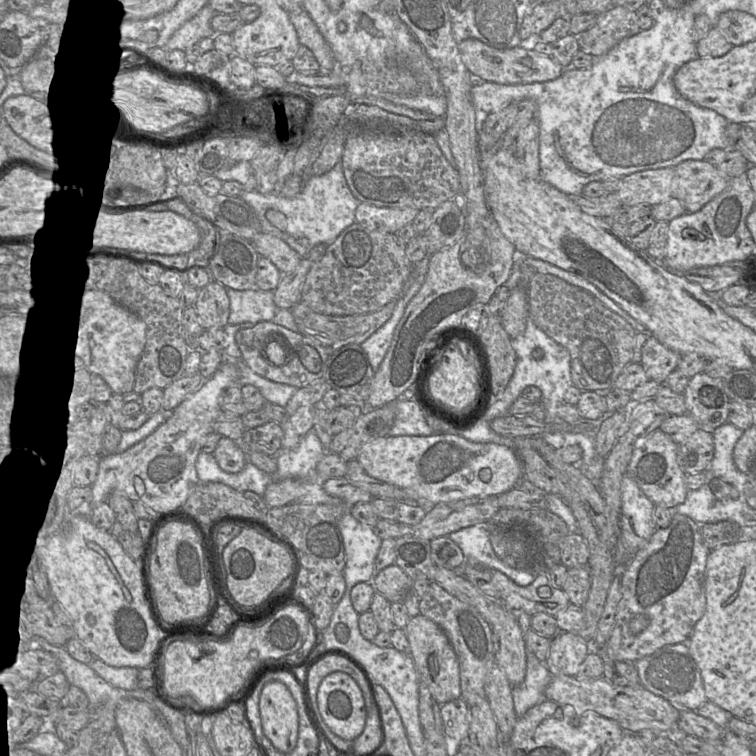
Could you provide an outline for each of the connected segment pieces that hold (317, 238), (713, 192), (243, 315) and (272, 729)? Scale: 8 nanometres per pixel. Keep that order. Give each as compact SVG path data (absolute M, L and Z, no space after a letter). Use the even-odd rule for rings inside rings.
M229 156L225 166L213 174L221 181L235 180L244 186L241 198L255 211L259 222L260 232L272 234L285 241L302 258L318 244L331 244L338 235L355 222L355 210L361 203L354 197L349 189L341 163L335 165L330 171L308 178L302 190L296 196L286 198L277 192L263 194L255 189L255 173L250 162L241 161L236 164L229 163ZM275 210L284 216L284 225L274 225L267 218L267 212Z
M686 160L674 167L672 197L683 204L686 213L695 213L725 191L728 184L715 166L704 160Z
M226 287L226 292L230 301L228 324L271 321L278 310L271 290L265 291L257 288L235 290Z
M279 681L267 682L259 696L263 732L280 752L290 753L298 740L299 714L289 689Z

